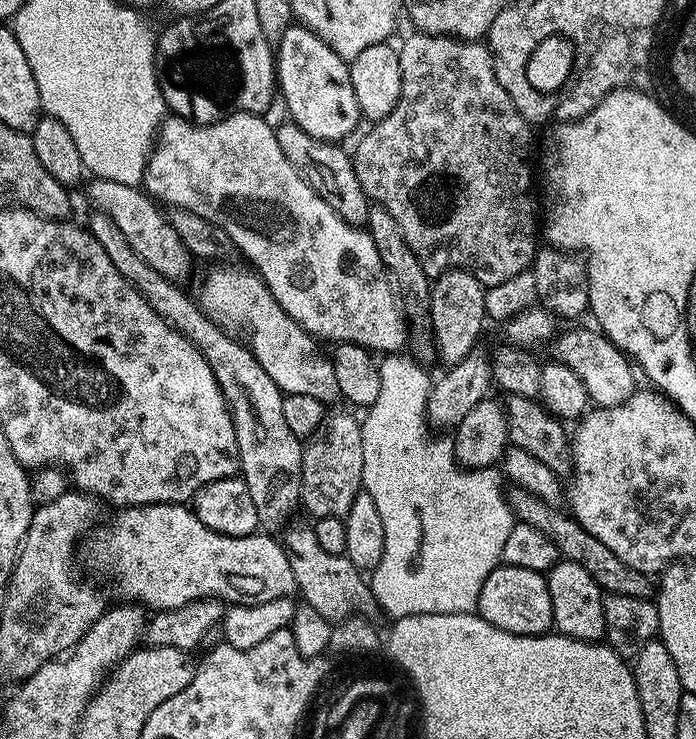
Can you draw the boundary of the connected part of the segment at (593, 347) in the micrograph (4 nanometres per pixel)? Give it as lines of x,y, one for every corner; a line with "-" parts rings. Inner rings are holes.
572,328
569,332
561,331
551,341
551,359
562,362
582,378
582,386
586,386
589,401
593,405
605,408
618,406
626,398
630,398
634,391
632,378
632,364
629,357
608,341
608,337
599,330
591,332
588,328

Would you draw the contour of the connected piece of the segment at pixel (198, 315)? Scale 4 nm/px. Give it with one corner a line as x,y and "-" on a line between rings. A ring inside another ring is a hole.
93,211
91,215
92,217
86,221
86,227
98,242
98,246
102,246
102,250
106,250
110,262
114,262
114,267
118,269
118,274
122,274
122,278
126,278
126,282
134,285
142,294
142,298
146,298
146,302
150,302
152,309
169,326
183,334
204,355
210,370
214,370
214,376
218,378
218,386
226,398
228,409
232,411
234,434
238,438
238,450
240,451
239,475
246,482
246,490
250,490
250,498
254,501
254,506
258,510
260,528
268,532
279,531
291,519
294,508
299,507
301,501
302,458
304,457
304,444
301,437
294,434
288,423
286,423
283,406
285,393
280,391
280,387
276,385
274,378
270,378
270,374
266,374
266,370
262,370
258,358
254,358
251,347
245,346
243,343
240,345
235,340
235,338
237,339
235,335
229,334
210,318
206,318
206,314
200,309
199,303
193,297
191,300
180,289
183,287
179,283
167,280
165,276
158,274
158,270
154,270
154,266
146,266
146,262
142,262
142,258
138,258
134,246
130,246
130,242
126,242
122,230
118,230
118,226
114,226
114,222
110,222
110,218
106,213

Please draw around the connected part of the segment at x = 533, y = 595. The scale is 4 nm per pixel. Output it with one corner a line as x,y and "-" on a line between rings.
501,563
482,582
482,594
478,594
476,612
495,628
510,634
545,635
552,628
554,618
554,606
550,606
550,590
545,573

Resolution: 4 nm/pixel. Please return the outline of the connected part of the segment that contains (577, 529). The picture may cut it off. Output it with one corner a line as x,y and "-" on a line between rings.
515,486
509,487
506,495
513,517
519,523
542,530
542,534
546,534
546,538
550,538
550,542
558,546
561,557
570,562
578,562
578,566
584,567
590,578
594,578
594,582
598,582
605,593
630,594
632,598
649,598
653,595
654,580
649,573
634,570
634,566
626,566
626,562
622,562
622,558
618,558
614,550
608,549
603,542
598,542
598,538
587,532
571,514
562,511
557,505
542,502
542,498

